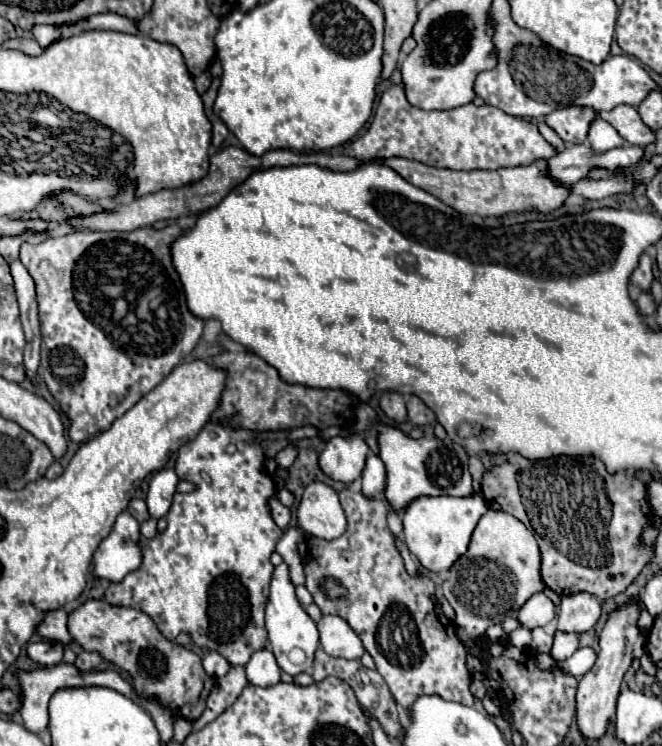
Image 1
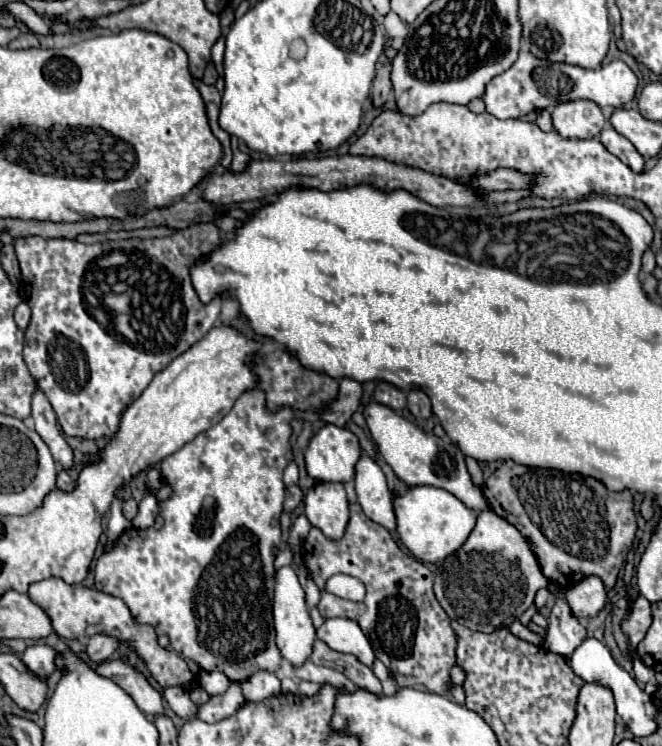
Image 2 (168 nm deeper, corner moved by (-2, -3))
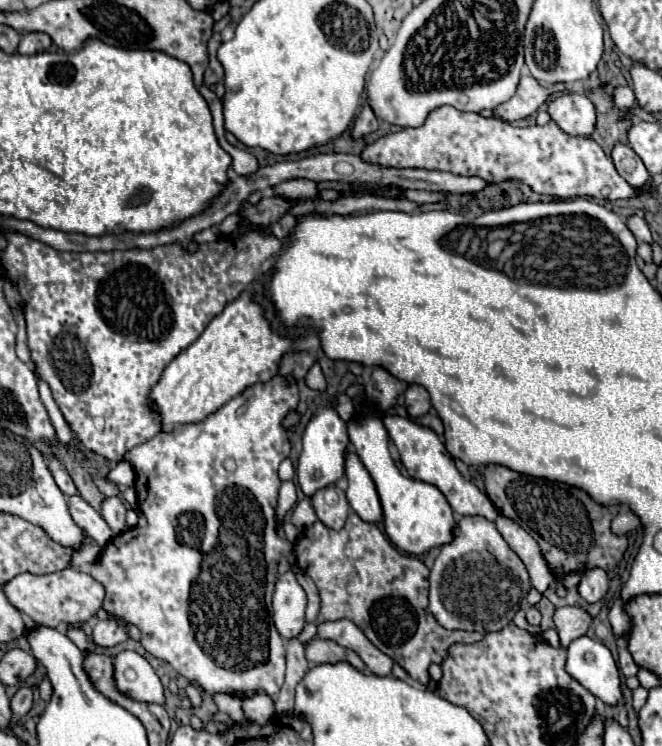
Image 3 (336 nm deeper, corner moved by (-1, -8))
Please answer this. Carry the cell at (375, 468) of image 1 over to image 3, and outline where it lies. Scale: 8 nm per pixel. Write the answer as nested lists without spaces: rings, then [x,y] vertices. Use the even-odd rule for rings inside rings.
[[[354,451],[346,453],[346,477],[348,477],[346,497],[350,507],[368,523],[382,521],[382,505],[374,481]]]

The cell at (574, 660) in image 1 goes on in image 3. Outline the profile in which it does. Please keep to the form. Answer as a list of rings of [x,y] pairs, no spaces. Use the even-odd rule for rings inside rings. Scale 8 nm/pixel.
[[[582,635],[568,645],[566,673],[606,705],[616,705],[622,699],[620,673],[610,651],[588,635]]]

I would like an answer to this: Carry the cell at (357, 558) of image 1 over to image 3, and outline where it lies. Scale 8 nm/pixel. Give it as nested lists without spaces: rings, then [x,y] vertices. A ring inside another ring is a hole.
[[[356,513],[348,515],[348,521],[340,531],[328,529],[322,521],[316,521],[304,531],[304,535],[294,547],[294,553],[298,567],[306,567],[306,573],[320,591],[322,607],[318,613],[318,623],[336,619],[354,621],[364,631],[364,635],[376,647],[380,647],[380,651],[384,651],[388,657],[394,657],[394,661],[402,665],[408,675],[420,685],[426,685],[430,679],[430,663],[440,663],[444,655],[448,655],[448,647],[452,643],[476,643],[484,639],[484,633],[448,631],[440,627],[428,611],[428,567],[418,557],[402,553],[394,545],[390,545],[386,535],[374,523],[362,521]]]

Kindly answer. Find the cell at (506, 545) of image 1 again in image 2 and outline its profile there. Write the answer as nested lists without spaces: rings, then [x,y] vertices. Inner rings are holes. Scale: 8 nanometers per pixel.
[[[483,510],[477,516],[477,524],[461,550],[445,558],[435,572],[435,596],[449,618],[485,634],[519,620],[533,604],[537,590],[547,588],[547,584],[527,538],[493,510]]]

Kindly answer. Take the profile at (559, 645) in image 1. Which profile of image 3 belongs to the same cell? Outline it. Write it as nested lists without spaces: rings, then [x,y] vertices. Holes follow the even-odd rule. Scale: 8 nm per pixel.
[[[560,607],[554,613],[554,623],[560,635],[560,643],[562,647],[568,647],[568,643],[580,635],[586,635],[592,617],[582,609],[582,607]]]

